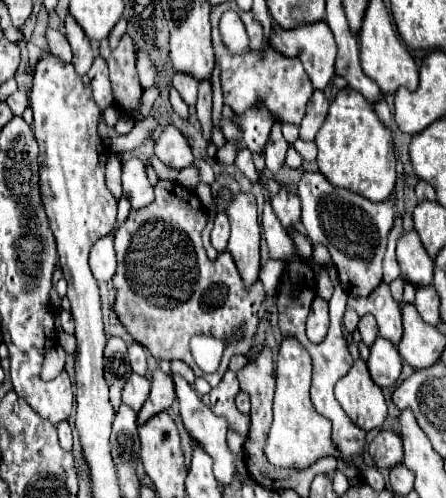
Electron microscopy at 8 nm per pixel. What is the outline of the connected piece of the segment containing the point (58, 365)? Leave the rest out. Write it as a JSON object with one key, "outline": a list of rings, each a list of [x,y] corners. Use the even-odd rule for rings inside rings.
{"outline":[[[60,344],[53,345],[45,354],[41,378],[45,381],[55,378],[64,369],[66,357],[67,355]]]}

